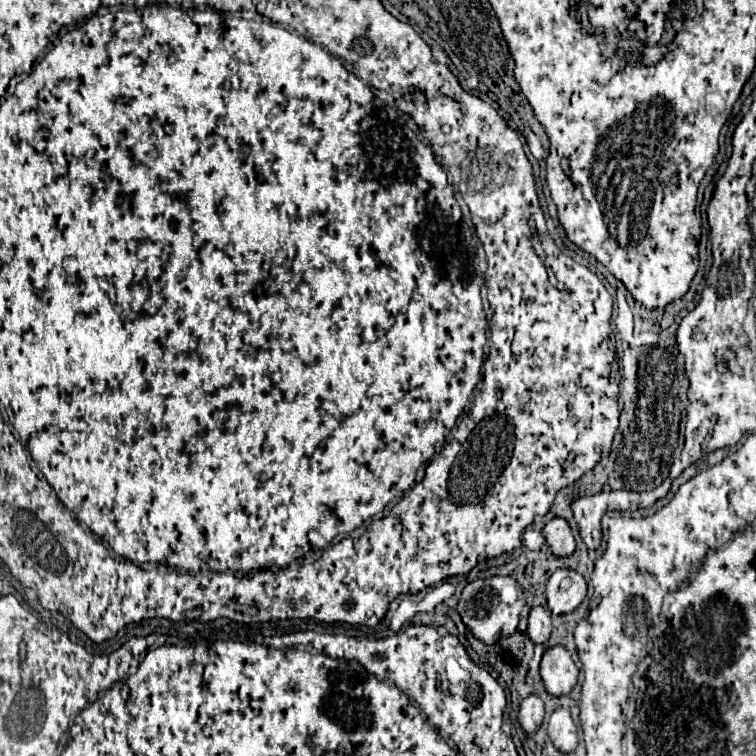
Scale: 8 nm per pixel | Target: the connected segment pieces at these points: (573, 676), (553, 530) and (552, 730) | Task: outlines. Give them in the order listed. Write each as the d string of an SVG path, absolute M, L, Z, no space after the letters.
M553 646L543 654L541 680L551 696L567 696L577 684L579 670L565 646Z
M553 518L545 524L543 528L545 532L545 538L547 538L547 544L551 548L551 552L559 558L565 558L565 556L571 556L575 552L575 540L573 540L573 532L567 524L567 520L563 518Z
M557 708L551 718L549 718L549 738L553 742L553 746L563 752L569 754L577 748L577 728L571 720L571 714L565 708Z

